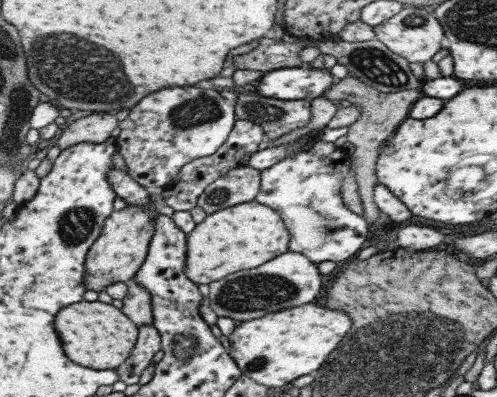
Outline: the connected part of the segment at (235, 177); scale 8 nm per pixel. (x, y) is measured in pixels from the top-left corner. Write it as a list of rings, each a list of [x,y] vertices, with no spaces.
[[[247,165],[233,168],[208,184],[196,198],[196,206],[209,214],[241,202],[251,202],[259,192],[259,171]]]

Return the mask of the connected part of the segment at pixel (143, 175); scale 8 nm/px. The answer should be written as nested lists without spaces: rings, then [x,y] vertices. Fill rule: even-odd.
[[[188,86],[163,88],[144,96],[129,110],[127,117],[117,123],[119,134],[114,138],[116,152],[123,157],[127,174],[145,188],[149,195],[172,182],[184,164],[212,155],[224,142],[234,123],[234,106],[227,104],[213,89]]]

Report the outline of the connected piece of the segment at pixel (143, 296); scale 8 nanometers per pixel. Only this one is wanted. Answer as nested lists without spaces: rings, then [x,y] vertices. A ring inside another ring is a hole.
[[[131,281],[125,282],[127,290],[122,298],[121,313],[129,318],[137,328],[150,324],[152,322],[151,299],[149,299],[149,291],[137,283]]]

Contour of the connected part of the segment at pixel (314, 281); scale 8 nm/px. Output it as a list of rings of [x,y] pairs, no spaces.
[[[287,250],[257,268],[235,271],[221,280],[211,282],[207,288],[209,310],[215,317],[229,318],[239,324],[313,302],[317,292],[321,290],[321,274],[317,266],[305,256]]]

